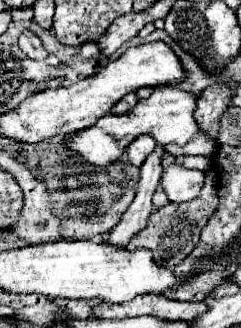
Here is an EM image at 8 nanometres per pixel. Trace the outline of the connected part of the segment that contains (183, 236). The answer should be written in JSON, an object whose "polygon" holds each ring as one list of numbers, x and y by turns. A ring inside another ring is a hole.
{"polygon":[[206,183,196,199,186,203,168,203,166,207,154,211,148,219,148,225,128,243,128,249,130,251,148,249,152,251,152,257,158,265,172,269,190,255,192,247,198,243,198,235,202,227,208,223,210,215,216,211,216,205,218,205,218,195,214,191,214,183]]}

